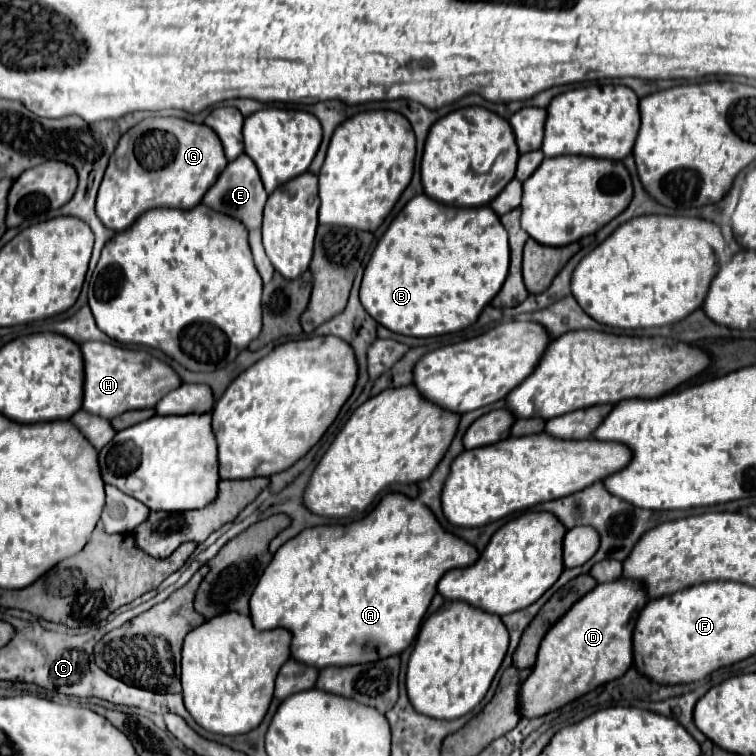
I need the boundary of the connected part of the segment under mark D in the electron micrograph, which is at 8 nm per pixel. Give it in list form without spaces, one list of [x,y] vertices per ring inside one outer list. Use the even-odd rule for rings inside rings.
[[[627,577],[601,583],[581,597],[541,641],[537,663],[521,687],[521,715],[545,715],[603,683],[623,677],[633,665],[635,621],[649,599],[647,587]]]

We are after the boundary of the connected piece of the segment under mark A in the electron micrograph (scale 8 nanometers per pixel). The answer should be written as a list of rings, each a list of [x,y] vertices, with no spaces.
[[[389,493],[385,495],[379,505],[369,513],[365,515],[363,519],[355,521],[355,523],[349,523],[349,525],[319,525],[319,527],[311,527],[311,529],[305,529],[301,531],[297,537],[289,539],[285,545],[281,545],[277,549],[277,553],[273,555],[269,567],[263,571],[251,599],[249,599],[249,611],[251,611],[251,621],[253,621],[253,627],[259,627],[259,631],[263,629],[277,629],[277,627],[285,627],[291,631],[293,639],[291,639],[291,657],[305,663],[305,665],[311,665],[311,667],[317,667],[317,669],[323,669],[323,667],[347,667],[347,665],[357,665],[357,663],[371,663],[371,661],[377,661],[377,659],[387,659],[389,655],[401,655],[417,637],[419,633],[419,625],[431,605],[431,599],[437,591],[437,581],[447,573],[451,571],[453,567],[467,567],[467,565],[473,565],[473,561],[479,559],[479,553],[475,547],[471,547],[469,543],[465,543],[463,539],[457,539],[455,535],[447,533],[439,521],[435,519],[435,515],[425,507],[421,505],[421,501],[415,501],[415,499],[409,499],[405,495],[399,495],[399,493]]]

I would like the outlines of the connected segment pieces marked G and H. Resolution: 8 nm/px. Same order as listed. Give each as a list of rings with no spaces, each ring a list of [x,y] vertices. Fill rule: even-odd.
[[[177,117],[143,119],[121,137],[111,155],[97,195],[97,217],[111,231],[125,231],[139,215],[155,207],[193,209],[225,165],[221,141],[207,125]]]
[[[85,341],[81,343],[81,353],[85,361],[83,409],[103,419],[111,419],[133,409],[151,409],[161,397],[181,385],[179,375],[169,365],[145,351],[125,349],[101,341]]]

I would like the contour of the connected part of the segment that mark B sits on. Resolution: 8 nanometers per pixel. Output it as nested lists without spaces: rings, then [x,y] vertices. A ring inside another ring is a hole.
[[[415,195],[379,239],[363,275],[361,305],[393,333],[435,337],[473,325],[509,271],[507,231],[491,207],[457,209]]]

